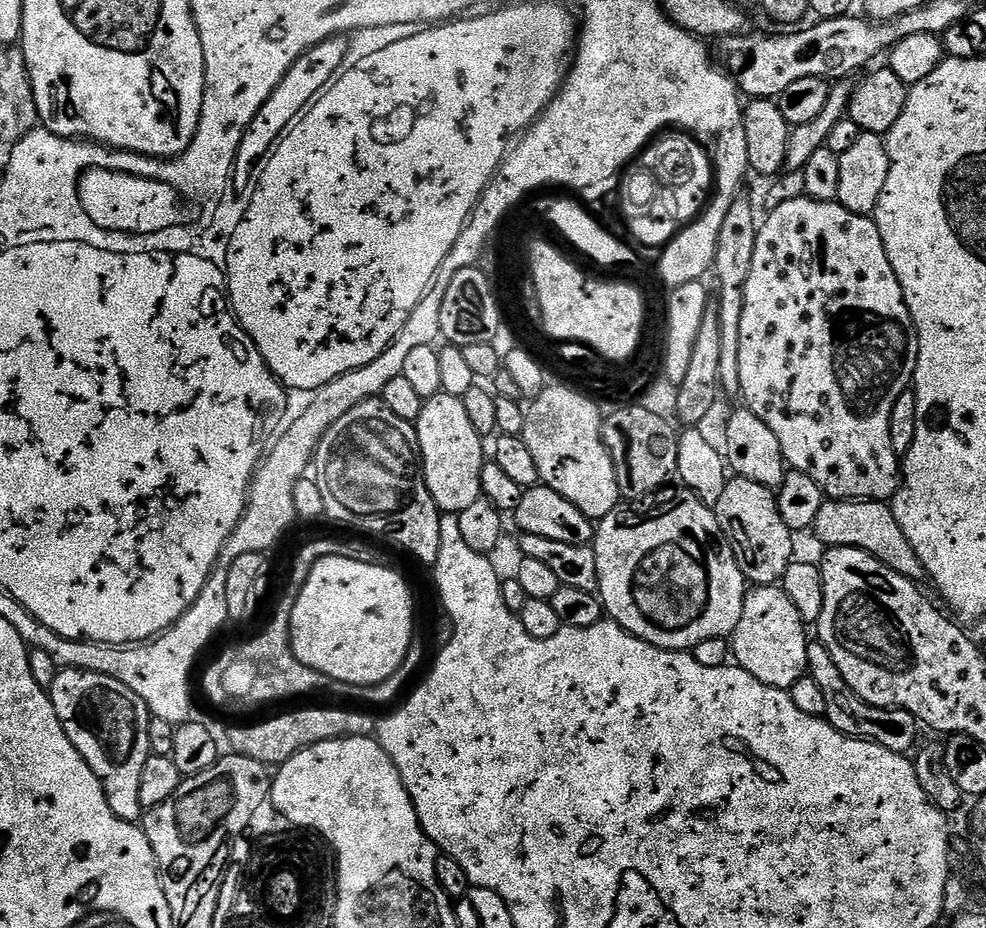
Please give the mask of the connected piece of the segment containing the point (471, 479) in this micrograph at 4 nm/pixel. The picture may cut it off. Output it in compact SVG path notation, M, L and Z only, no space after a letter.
M431 396L415 420L424 481L437 508L444 514L458 514L482 498L482 470L486 463L486 440L474 430L459 396Z

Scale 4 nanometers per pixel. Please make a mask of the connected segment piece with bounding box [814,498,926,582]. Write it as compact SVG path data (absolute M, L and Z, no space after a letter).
M825 499L822 510L818 510L815 532L828 548L860 548L907 580L920 582L925 579L922 562L918 562L918 554L914 554L914 548L907 541L906 534L902 534L902 526L898 526L898 518L894 518L887 503L879 500Z

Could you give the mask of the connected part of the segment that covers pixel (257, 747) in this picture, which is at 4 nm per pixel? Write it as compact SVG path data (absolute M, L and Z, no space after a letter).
M296 708L293 712L272 716L261 724L232 728L225 734L224 740L222 736L222 744L231 755L254 758L254 762L262 762L266 766L279 766L294 758L294 754L318 742L351 736L372 736L378 723L377 717L372 717L371 711L360 711L364 712L351 712L348 708Z

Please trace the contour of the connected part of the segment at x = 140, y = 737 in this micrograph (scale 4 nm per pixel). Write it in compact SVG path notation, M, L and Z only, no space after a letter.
M77 668L57 671L50 695L54 710L66 730L66 738L74 742L78 754L82 754L90 770L94 770L102 782L110 810L127 824L137 823L146 811L142 797L138 795L142 766L146 766L146 758L152 755L148 731L153 715L146 702L142 702L130 686L122 686L118 678Z

